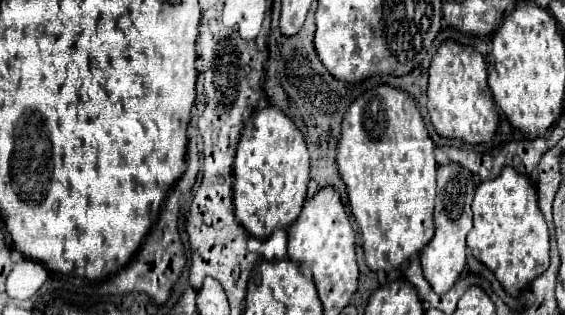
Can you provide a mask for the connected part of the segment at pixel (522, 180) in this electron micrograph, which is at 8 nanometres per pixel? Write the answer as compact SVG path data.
M504 168L502 174L490 182L482 182L476 188L474 202L474 226L466 236L466 244L472 254L494 272L502 288L518 296L532 284L534 278L548 268L548 226L544 214L538 208L538 194L528 176L518 174L514 168Z

